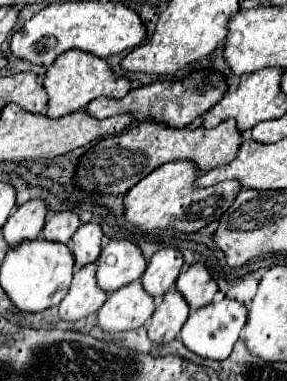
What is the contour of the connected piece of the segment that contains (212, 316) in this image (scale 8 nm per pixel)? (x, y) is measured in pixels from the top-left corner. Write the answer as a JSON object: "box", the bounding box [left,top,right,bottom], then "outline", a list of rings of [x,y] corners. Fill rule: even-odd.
{"box":[181,296,247,360],"outline":[[[225,296],[219,302],[211,302],[207,306],[199,308],[199,310],[193,310],[189,314],[183,330],[181,330],[181,340],[189,350],[193,350],[201,358],[225,360],[231,354],[233,344],[239,340],[239,334],[241,334],[241,330],[245,326],[245,320],[247,320],[245,304]]]}

